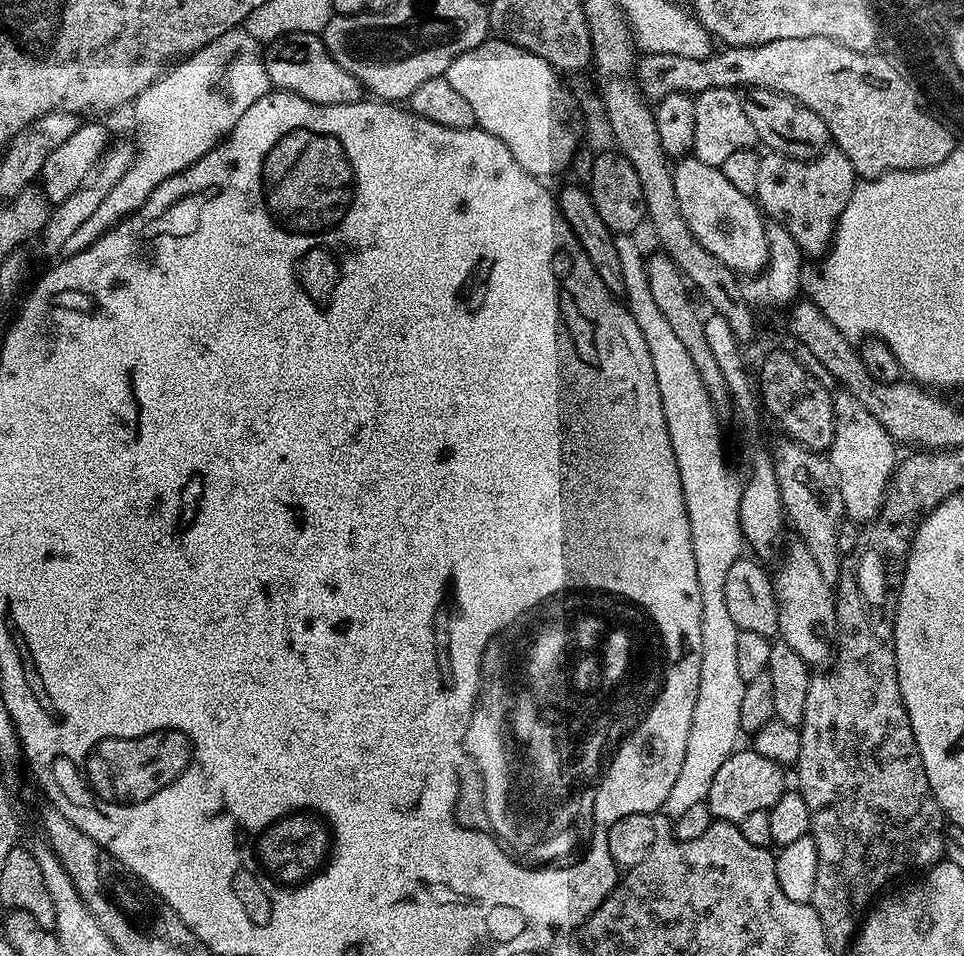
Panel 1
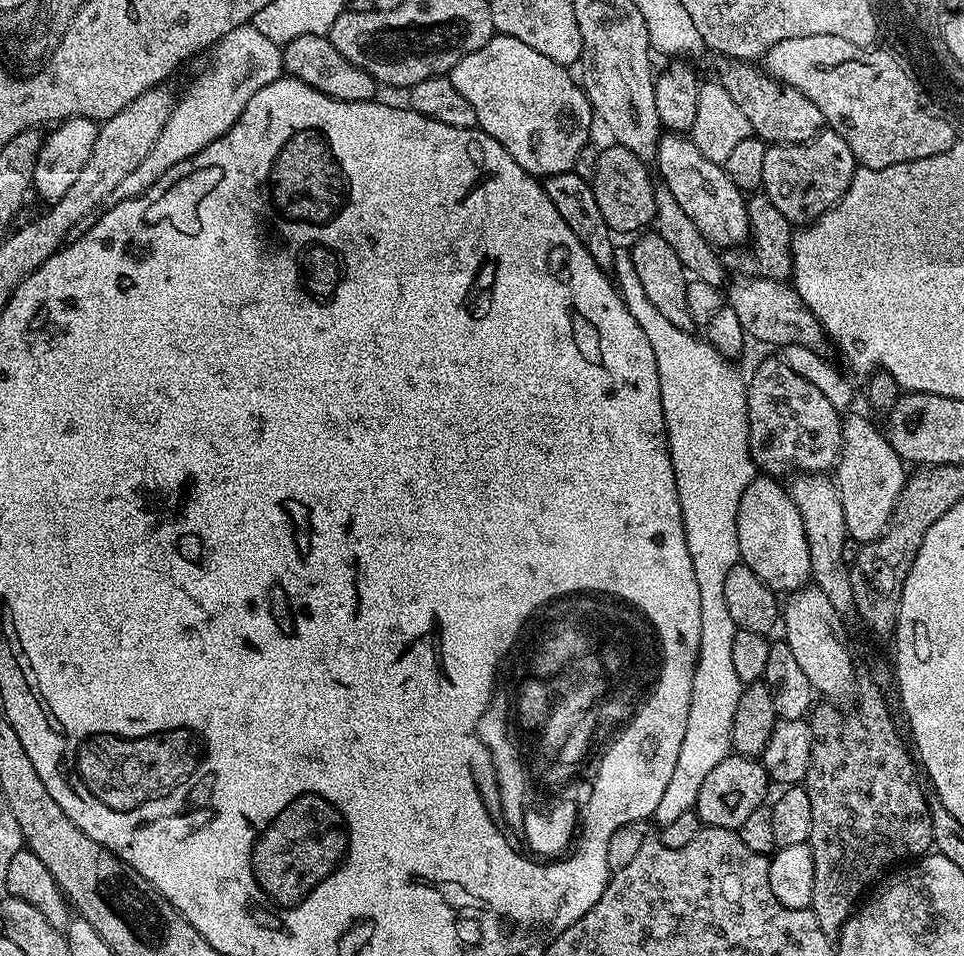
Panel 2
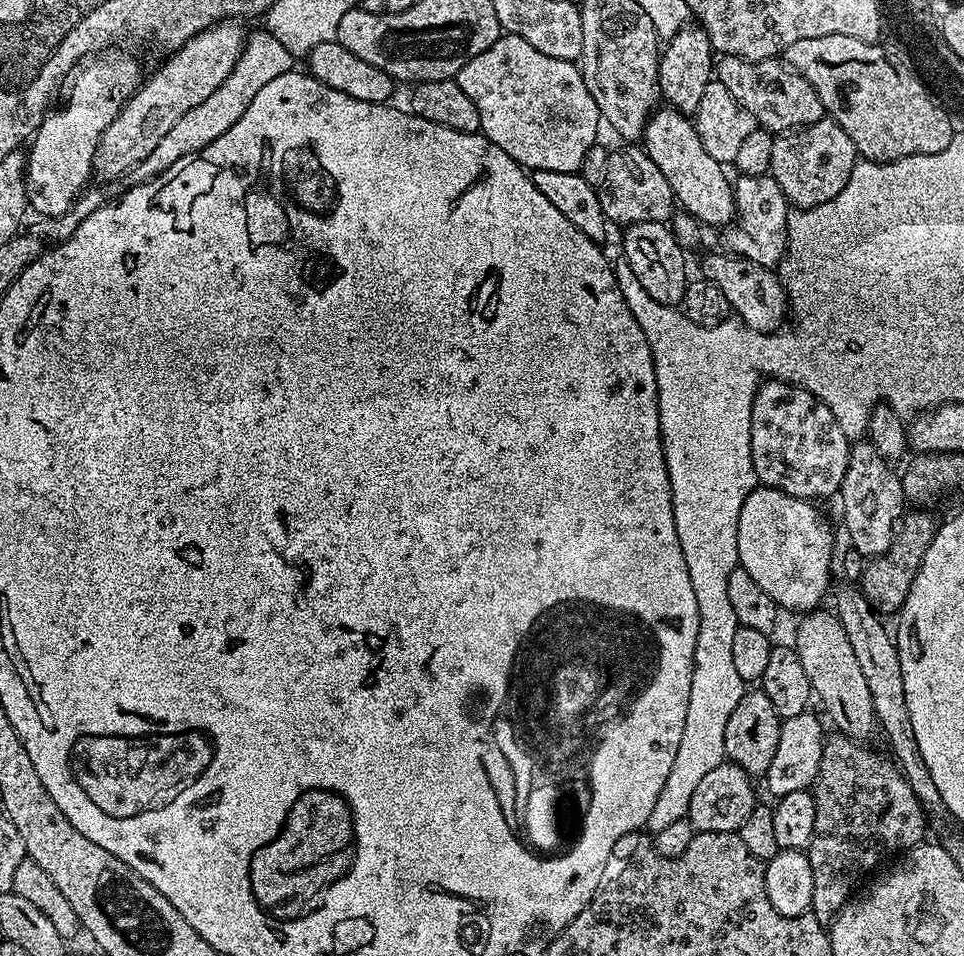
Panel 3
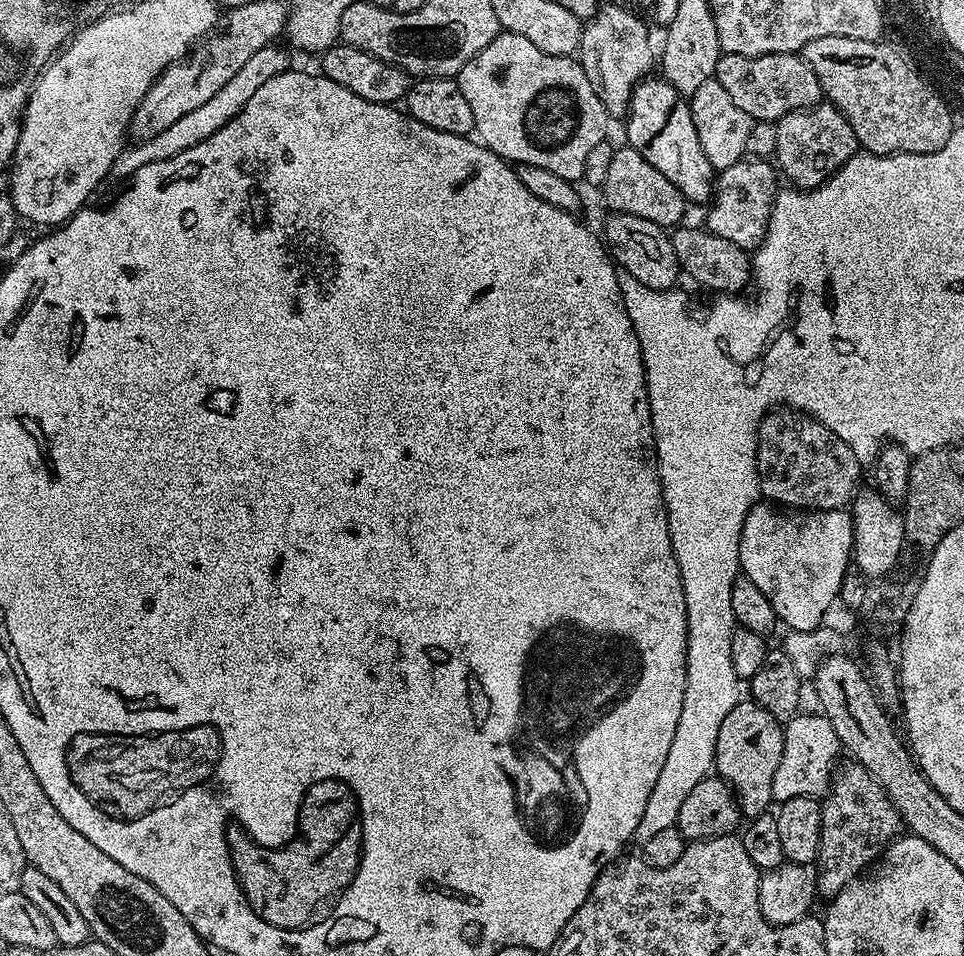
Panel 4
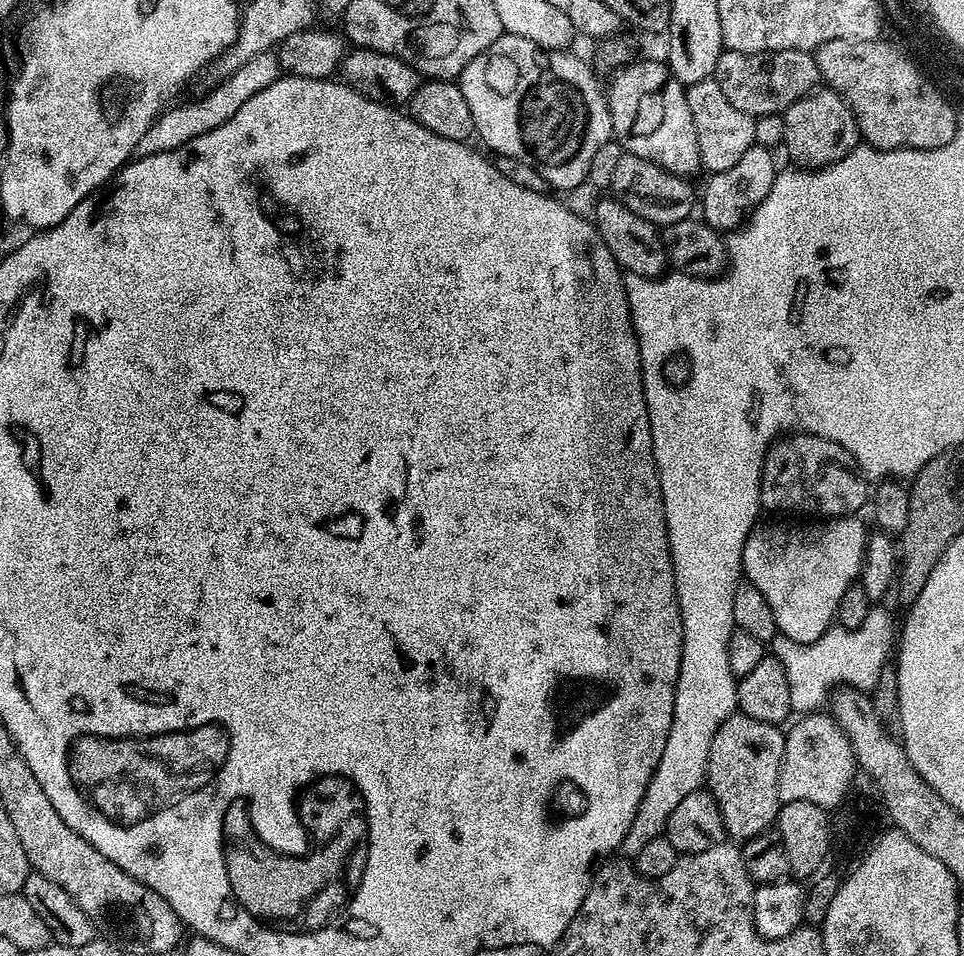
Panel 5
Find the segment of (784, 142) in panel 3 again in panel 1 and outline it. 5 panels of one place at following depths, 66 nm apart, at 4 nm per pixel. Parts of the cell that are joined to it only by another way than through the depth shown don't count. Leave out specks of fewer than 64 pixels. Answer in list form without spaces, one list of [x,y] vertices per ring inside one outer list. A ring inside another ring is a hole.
[[[832,146],[813,158],[795,160],[780,152],[765,151],[758,162],[758,190],[755,201],[763,215],[773,224],[781,224],[798,242],[808,258],[819,258],[827,252],[850,194],[856,189],[858,177],[850,158]]]

